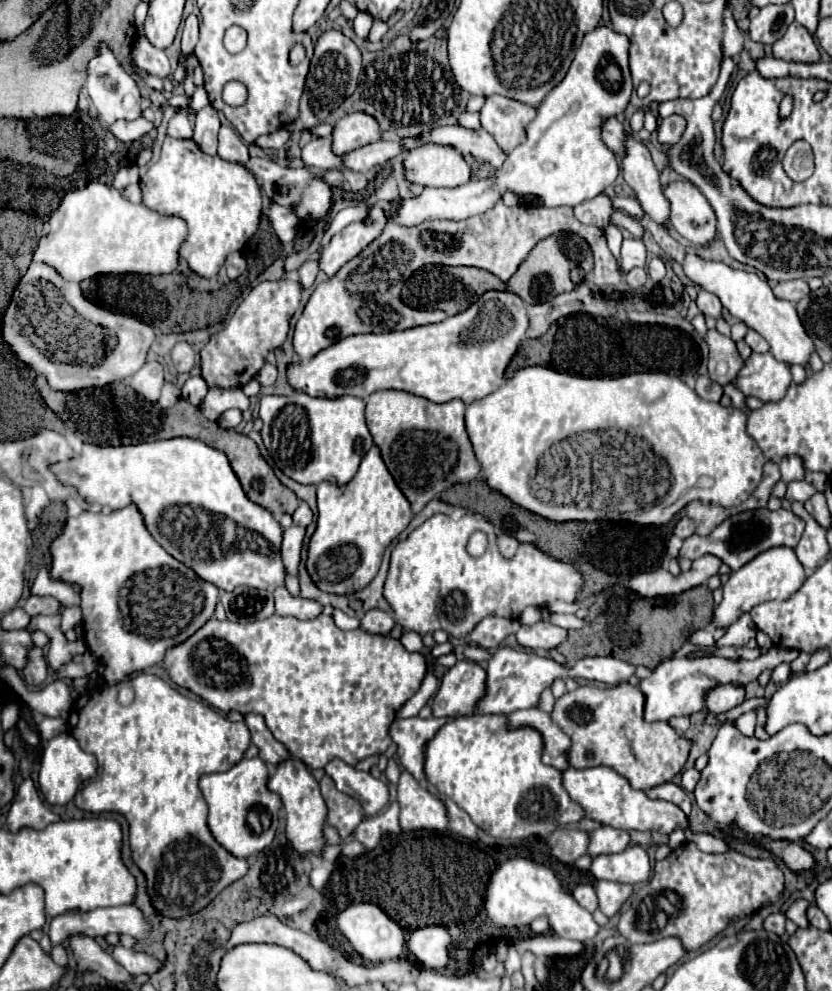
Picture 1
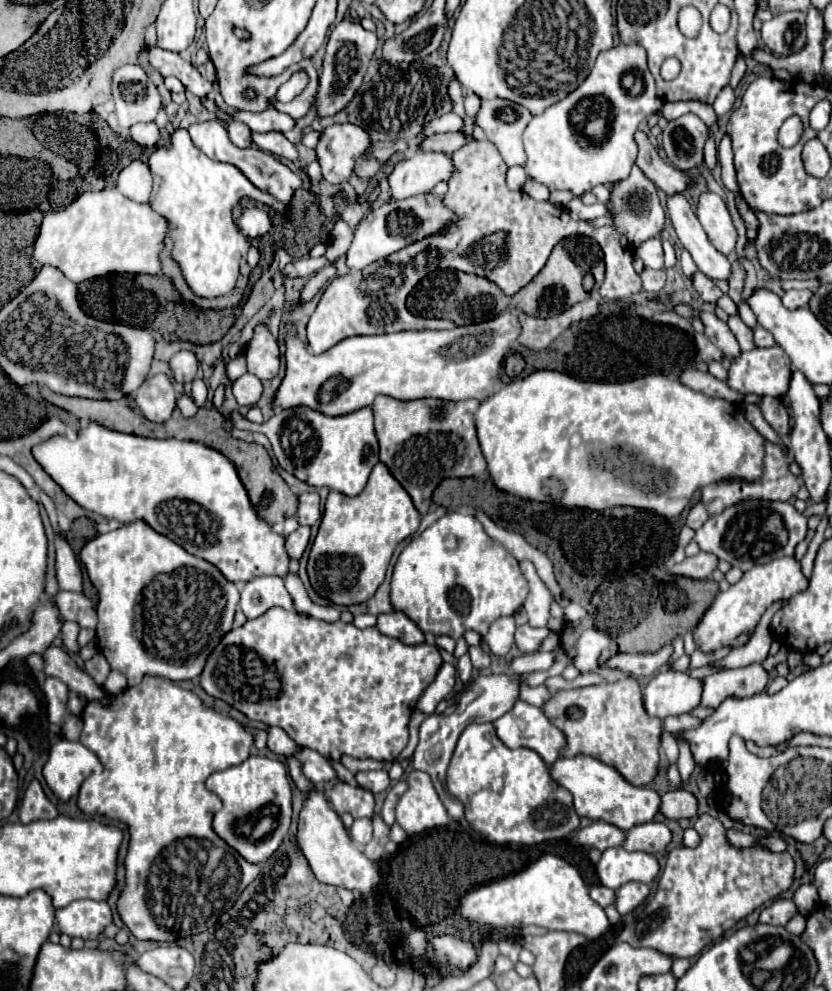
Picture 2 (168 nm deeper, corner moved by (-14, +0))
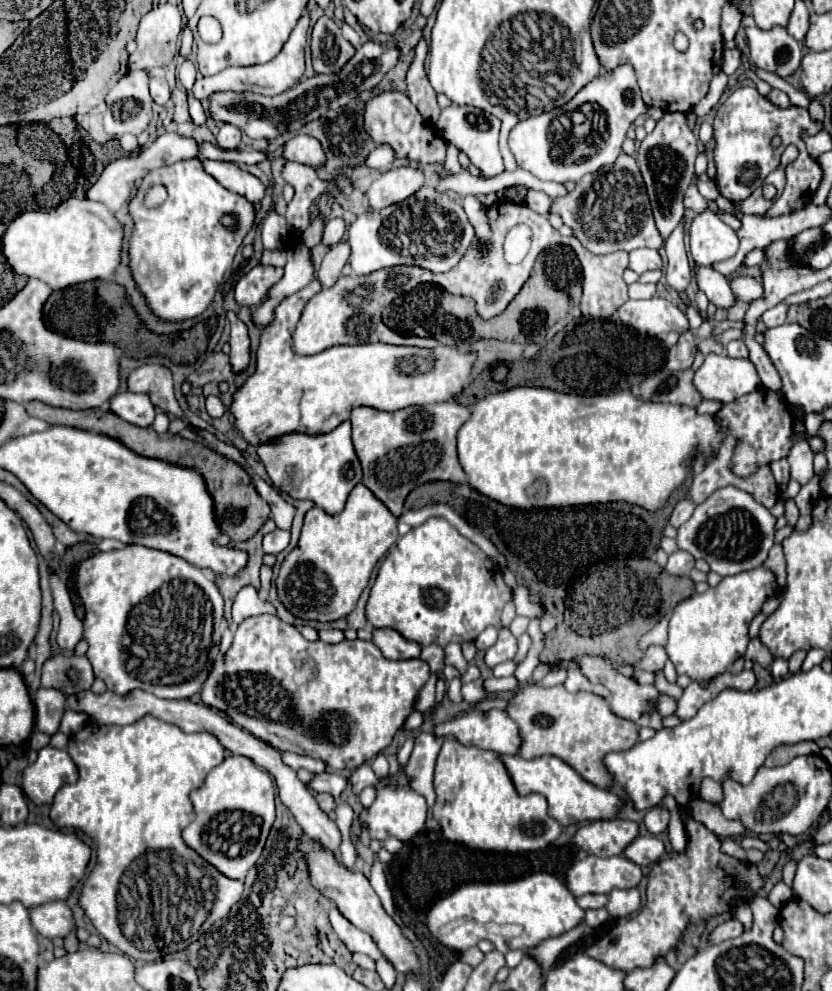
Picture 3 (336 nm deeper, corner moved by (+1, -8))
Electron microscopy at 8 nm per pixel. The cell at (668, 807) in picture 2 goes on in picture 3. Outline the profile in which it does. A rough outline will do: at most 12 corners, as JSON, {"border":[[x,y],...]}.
{"border":[[664,805],[648,809],[644,825],[652,835],[666,831],[670,813]]}

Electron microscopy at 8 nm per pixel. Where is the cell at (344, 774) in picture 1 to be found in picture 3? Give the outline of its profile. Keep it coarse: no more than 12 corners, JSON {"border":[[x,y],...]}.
{"border":[[370,763],[360,765],[350,775],[354,793],[378,781]]}

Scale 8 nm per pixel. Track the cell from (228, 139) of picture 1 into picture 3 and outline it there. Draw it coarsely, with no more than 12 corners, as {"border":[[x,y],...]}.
{"border":[[222,125],[216,135],[220,147],[232,151],[240,143],[242,131]]}

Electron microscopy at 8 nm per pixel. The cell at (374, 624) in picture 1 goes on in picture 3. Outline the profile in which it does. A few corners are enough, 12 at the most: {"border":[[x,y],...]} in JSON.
{"border":[[376,629],[386,659],[418,659],[422,647],[394,629]]}

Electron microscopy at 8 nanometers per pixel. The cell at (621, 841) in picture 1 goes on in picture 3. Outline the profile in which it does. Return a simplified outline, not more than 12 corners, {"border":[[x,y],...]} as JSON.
{"border":[[640,835],[624,851],[636,865],[654,865],[664,843]]}

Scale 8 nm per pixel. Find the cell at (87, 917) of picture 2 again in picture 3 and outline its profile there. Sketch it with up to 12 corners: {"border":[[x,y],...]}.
{"border":[[48,901],[28,911],[34,929],[48,939],[74,929],[64,901]]}

